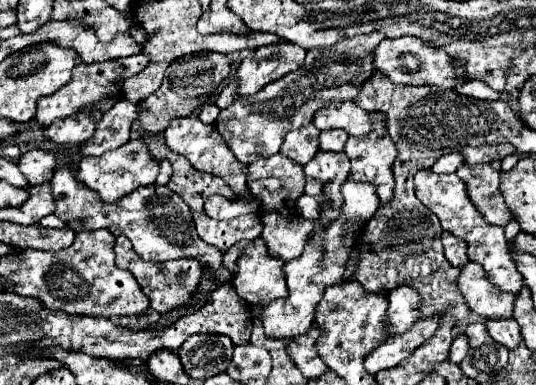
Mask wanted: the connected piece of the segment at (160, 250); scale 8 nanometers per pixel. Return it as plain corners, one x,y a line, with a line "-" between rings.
54,152
58,160
58,168
50,180
52,194
56,200
56,214
70,224
70,230
74,232
86,232
86,230
98,230
106,228
114,236
124,234
130,238
136,254
144,262
168,262
178,258
194,258
200,262
202,272
206,278
210,278
216,284
230,284
232,272
222,264
222,252
210,244
206,244
194,228
192,210
184,204
184,200
174,194
168,186
152,184
150,188
138,188
138,192
132,192
132,196
126,196
122,204
98,204
98,198
88,190
82,188
76,180
76,172
70,172
70,168
62,168
66,160
70,160
68,154

